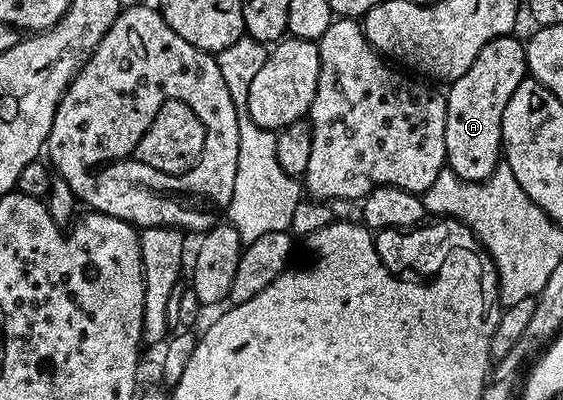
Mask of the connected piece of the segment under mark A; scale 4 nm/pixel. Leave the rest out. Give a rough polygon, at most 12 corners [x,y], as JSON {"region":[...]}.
{"region":[[503,35],[451,80],[446,167],[481,183],[502,159],[502,113],[528,75]]}

